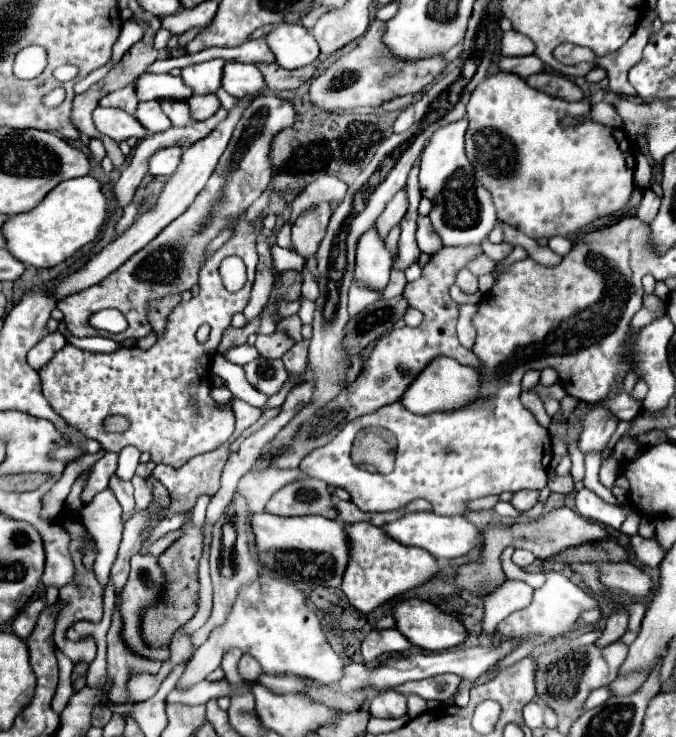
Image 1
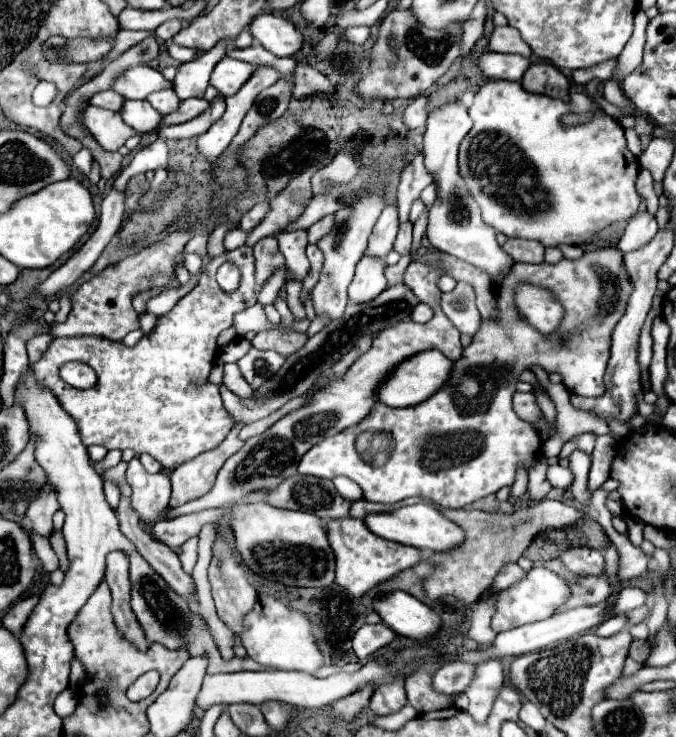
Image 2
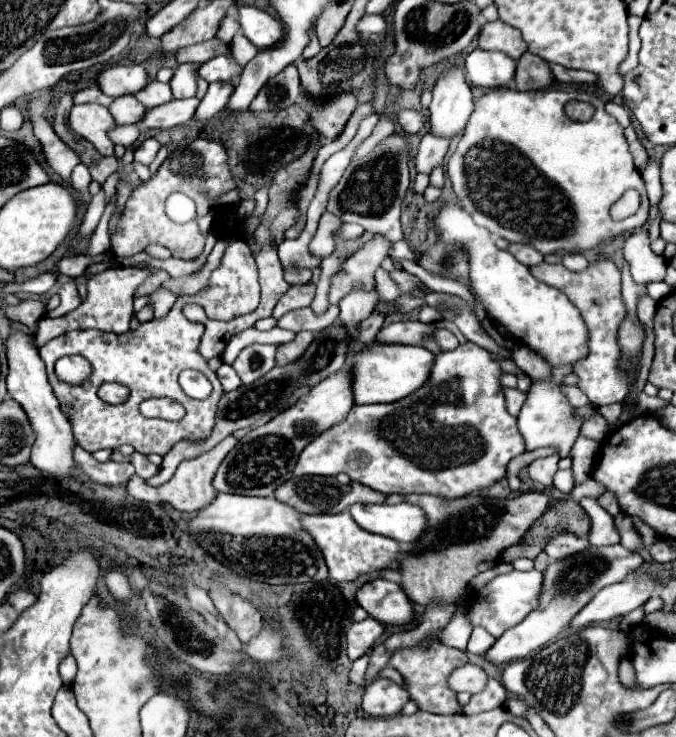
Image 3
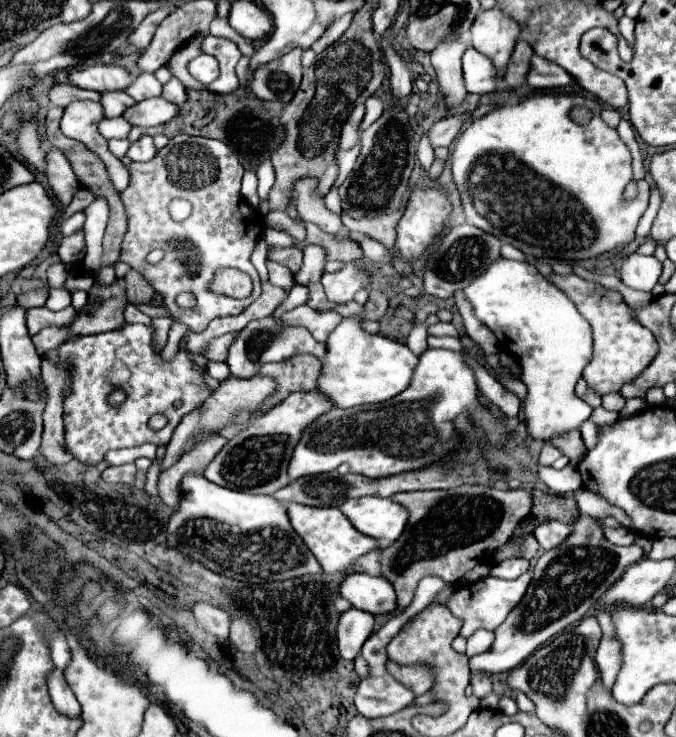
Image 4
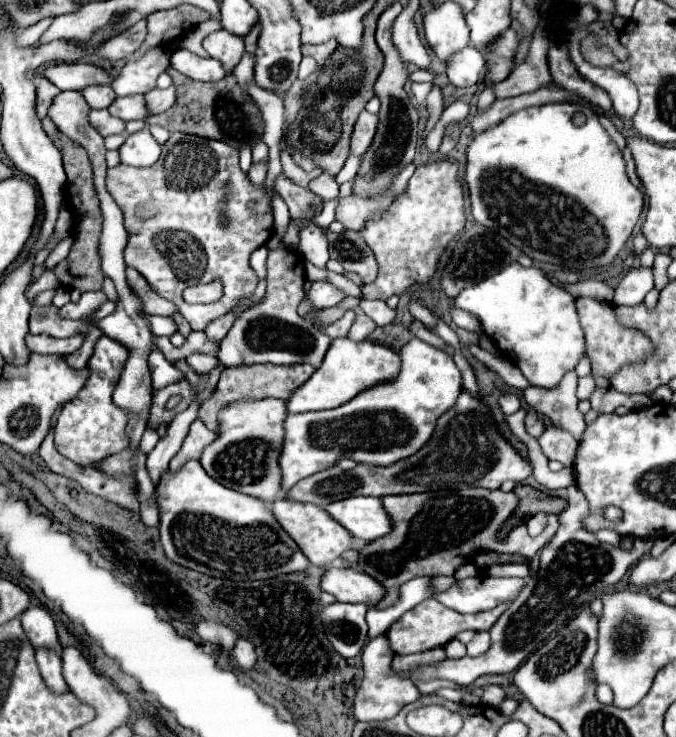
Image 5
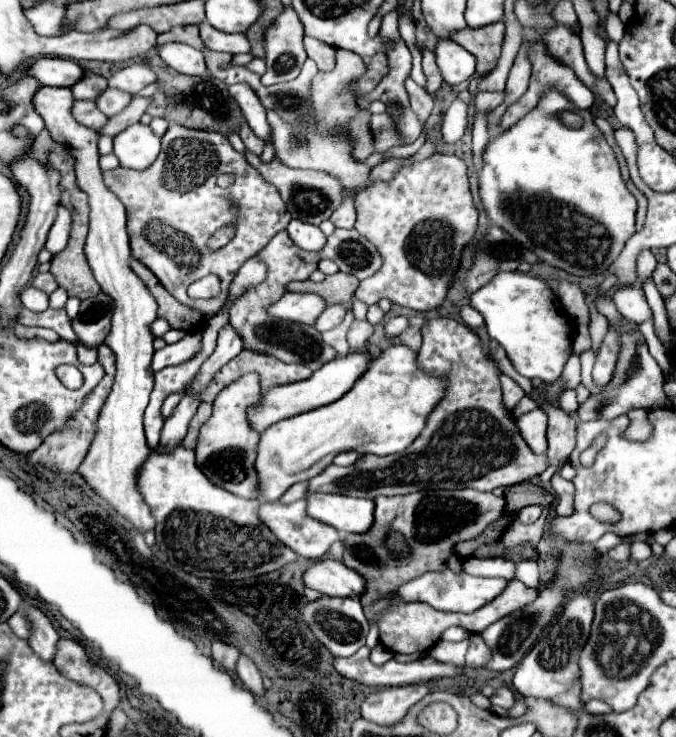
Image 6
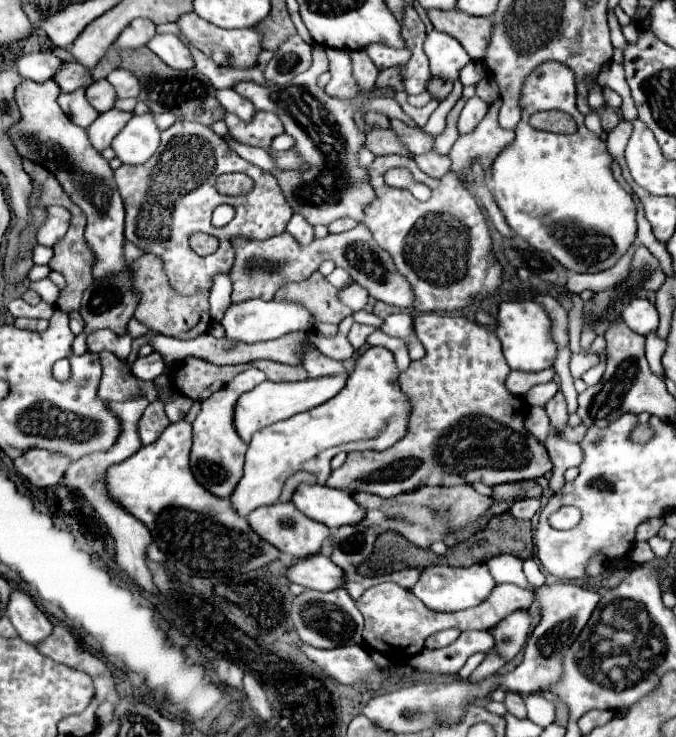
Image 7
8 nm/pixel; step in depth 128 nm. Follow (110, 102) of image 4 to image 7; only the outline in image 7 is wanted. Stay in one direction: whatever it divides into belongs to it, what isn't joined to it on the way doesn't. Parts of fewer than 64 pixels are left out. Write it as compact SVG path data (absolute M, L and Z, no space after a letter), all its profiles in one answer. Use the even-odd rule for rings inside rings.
M64 62L62 68L60 68L60 72L56 72L54 80L56 80L56 84L60 86L62 92L72 92L72 90L76 90L80 86L86 88L92 82L92 76L80 64Z

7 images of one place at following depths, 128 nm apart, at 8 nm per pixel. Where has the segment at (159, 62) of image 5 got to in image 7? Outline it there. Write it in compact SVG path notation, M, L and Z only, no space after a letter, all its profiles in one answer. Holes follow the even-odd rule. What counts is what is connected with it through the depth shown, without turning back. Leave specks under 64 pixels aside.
M114 70L108 74L108 82L114 86L116 96L122 98L136 98L140 84L136 80L136 76L132 76L128 70Z

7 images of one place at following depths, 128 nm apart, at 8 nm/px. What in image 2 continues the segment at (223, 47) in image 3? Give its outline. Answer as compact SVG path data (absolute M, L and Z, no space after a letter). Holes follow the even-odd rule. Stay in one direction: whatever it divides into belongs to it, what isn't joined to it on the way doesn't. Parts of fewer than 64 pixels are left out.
M171 42L170 46L168 46L168 52L174 60L182 64L194 60L200 50L196 50L196 48L184 48L184 46L178 46L178 44Z

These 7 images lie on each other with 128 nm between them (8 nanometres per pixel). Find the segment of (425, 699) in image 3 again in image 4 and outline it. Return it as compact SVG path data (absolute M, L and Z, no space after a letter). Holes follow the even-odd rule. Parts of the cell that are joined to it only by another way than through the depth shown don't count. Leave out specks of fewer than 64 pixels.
M432 602L428 608L424 608L420 614L416 614L416 618L412 622L408 622L388 644L388 658L398 662L398 664L430 664L436 672L436 684L434 684L434 692L436 692L436 700L444 700L448 704L448 712L450 708L454 708L456 704L462 704L458 700L468 700L464 704L472 706L472 700L476 696L466 696L464 690L470 682L470 670L468 668L468 657L462 657L452 650L452 640L458 636L462 624L460 618L452 616L452 612L438 602ZM442 668L442 674L440 674ZM454 692L454 694L452 694Z

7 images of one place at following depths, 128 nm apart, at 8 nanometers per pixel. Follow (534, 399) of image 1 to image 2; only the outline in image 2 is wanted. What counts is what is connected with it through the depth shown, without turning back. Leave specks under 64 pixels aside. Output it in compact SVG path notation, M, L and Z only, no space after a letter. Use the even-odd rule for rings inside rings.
M516 392L514 394L514 412L522 418L522 420L536 420L538 414L540 414L540 408L536 406L536 400L534 400L534 394L522 394L522 392Z

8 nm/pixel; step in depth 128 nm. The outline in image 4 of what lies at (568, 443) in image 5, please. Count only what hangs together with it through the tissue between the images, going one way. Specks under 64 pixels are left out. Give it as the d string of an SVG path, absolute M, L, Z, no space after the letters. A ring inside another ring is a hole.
M542 444L542 450L540 450L540 458L538 462L544 464L544 466L552 466L552 462L556 462L558 458L562 458L562 450L558 450L554 444Z

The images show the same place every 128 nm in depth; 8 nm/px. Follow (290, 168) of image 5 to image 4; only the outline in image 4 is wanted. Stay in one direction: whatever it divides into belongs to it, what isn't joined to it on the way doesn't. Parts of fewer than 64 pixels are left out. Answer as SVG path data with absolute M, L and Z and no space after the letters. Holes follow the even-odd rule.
M298 180L296 194L298 194L298 216L302 220L314 222L324 232L348 238L348 230L344 228L340 216L336 212L330 212L324 204L324 196L316 192L316 180Z

